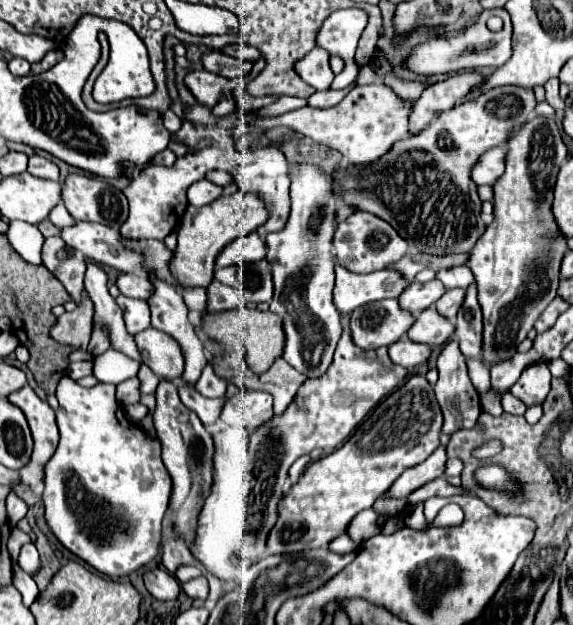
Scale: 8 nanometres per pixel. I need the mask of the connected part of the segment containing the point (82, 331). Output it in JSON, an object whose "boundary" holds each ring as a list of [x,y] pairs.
{"boundary":[[[84,295],[84,301],[78,305],[78,309],[74,309],[72,313],[66,311],[56,319],[56,323],[50,329],[50,337],[68,347],[72,345],[74,349],[86,351],[92,335],[92,311],[92,301],[88,299],[88,295]]]}

